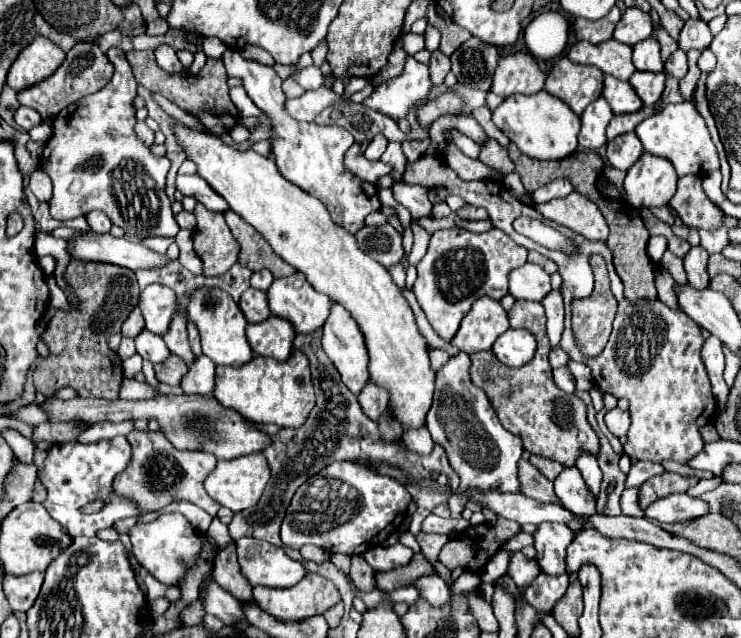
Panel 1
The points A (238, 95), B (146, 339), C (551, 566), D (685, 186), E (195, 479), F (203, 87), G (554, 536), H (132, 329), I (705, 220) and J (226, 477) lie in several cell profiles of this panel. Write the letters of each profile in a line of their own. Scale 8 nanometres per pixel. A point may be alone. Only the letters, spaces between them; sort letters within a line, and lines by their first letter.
A
B
C G
D I
E
F
H
J

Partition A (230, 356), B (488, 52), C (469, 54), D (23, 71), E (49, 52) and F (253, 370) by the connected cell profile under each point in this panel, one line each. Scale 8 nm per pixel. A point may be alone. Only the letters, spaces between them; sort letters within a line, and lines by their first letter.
A
B C
D E
F

